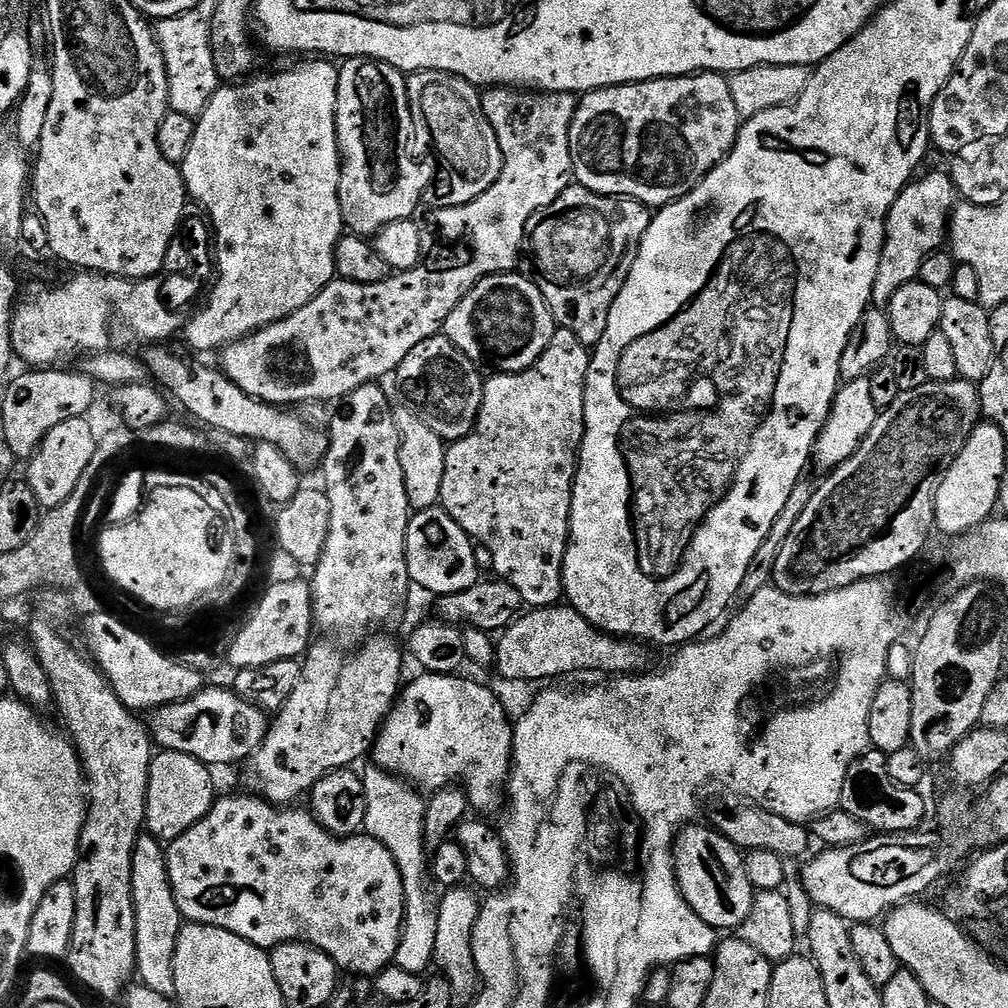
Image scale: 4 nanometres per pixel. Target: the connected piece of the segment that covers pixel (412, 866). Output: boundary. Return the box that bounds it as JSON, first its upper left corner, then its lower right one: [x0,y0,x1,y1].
[362,766,437,974]

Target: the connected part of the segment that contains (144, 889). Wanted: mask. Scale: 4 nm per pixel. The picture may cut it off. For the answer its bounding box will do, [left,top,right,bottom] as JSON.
[132,834,182,997]

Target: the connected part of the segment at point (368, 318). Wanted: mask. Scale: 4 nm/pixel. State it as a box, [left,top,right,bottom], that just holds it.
[222,86,578,406]

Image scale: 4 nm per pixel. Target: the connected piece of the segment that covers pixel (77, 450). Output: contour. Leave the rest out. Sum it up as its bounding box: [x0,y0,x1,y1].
[26,416,98,509]

